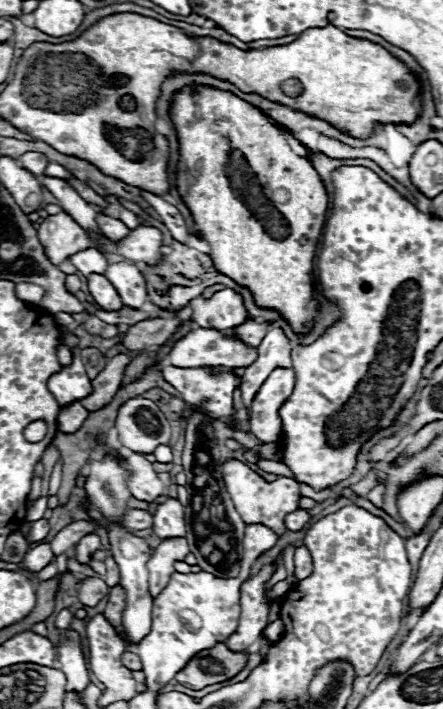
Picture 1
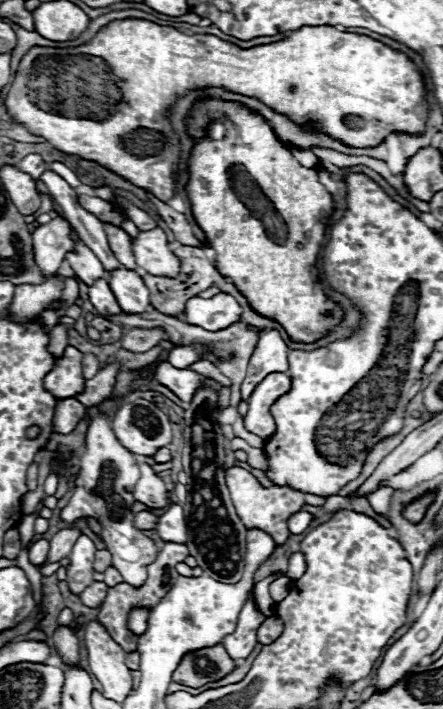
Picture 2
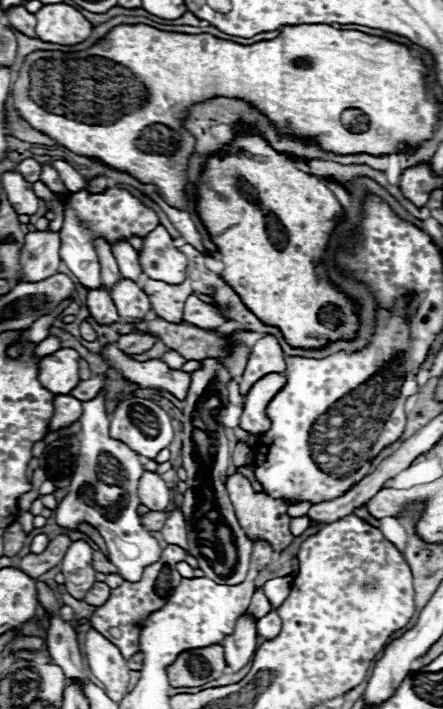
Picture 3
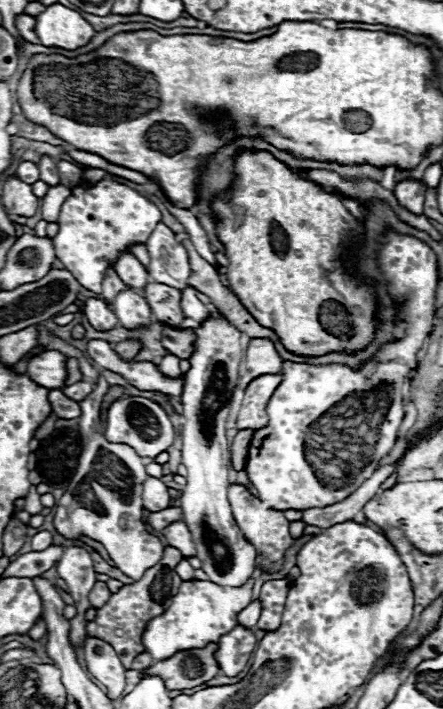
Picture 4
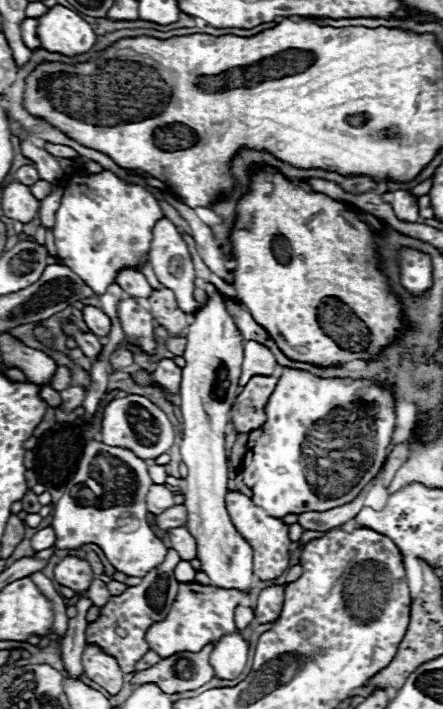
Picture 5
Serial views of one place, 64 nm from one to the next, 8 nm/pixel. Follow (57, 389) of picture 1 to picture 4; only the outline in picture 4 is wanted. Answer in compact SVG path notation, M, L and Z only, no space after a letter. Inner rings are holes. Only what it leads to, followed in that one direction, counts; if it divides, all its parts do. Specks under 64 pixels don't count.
M48 350L48 352L40 352L36 356L32 356L26 364L26 374L36 382L42 384L44 388L52 390L64 388L64 378L66 378L66 370L64 370L66 358L60 352Z

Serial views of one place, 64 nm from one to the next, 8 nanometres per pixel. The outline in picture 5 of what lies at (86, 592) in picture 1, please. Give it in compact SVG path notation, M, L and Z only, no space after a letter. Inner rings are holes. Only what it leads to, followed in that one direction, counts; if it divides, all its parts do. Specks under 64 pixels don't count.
M92 580L90 588L88 588L88 598L92 600L94 606L102 608L102 606L108 602L110 592L108 592L108 588L106 588L106 584L104 584L102 580Z

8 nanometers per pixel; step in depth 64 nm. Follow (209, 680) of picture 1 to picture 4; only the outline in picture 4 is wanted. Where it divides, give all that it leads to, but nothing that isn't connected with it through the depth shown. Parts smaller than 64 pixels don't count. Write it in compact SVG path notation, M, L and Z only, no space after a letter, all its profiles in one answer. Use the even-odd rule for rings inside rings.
M218 644L194 648L174 654L170 660L162 660L144 670L144 676L162 676L168 690L186 690L212 680L218 674L214 650Z

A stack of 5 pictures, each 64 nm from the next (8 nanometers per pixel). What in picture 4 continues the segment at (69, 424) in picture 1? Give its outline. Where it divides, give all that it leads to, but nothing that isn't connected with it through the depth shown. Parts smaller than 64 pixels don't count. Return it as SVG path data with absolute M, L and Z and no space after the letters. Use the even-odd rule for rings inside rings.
M50 390L48 400L50 400L50 406L52 406L52 410L56 412L58 418L78 418L80 416L78 402L66 398L62 394L62 390Z

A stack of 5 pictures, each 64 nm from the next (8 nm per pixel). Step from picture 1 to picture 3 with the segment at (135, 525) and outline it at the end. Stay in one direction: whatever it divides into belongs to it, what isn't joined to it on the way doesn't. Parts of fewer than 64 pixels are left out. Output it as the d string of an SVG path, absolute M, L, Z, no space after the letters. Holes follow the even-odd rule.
M148 512L146 516L142 516L142 526L148 530L160 530L162 524L166 522L166 516L170 516L170 512Z

